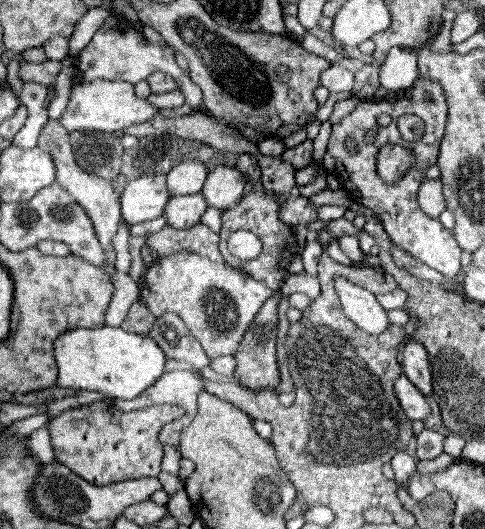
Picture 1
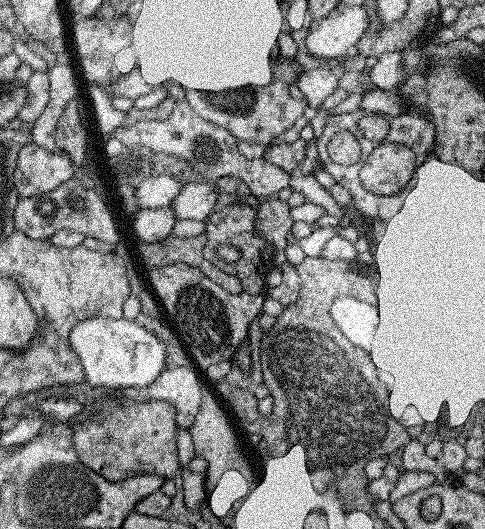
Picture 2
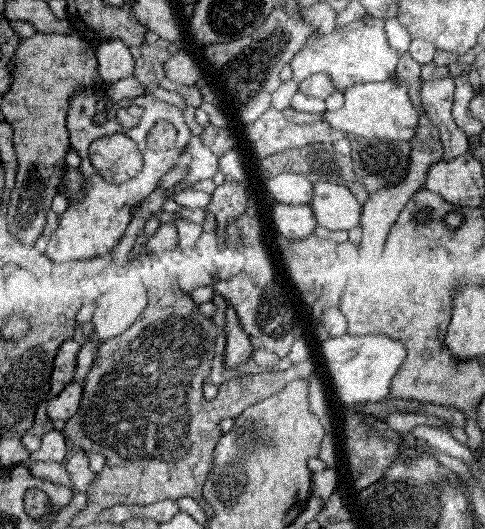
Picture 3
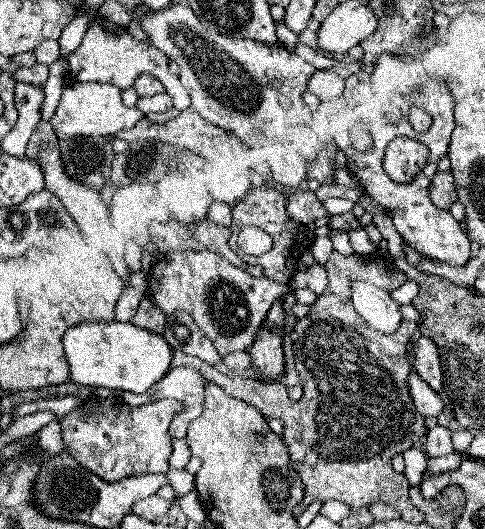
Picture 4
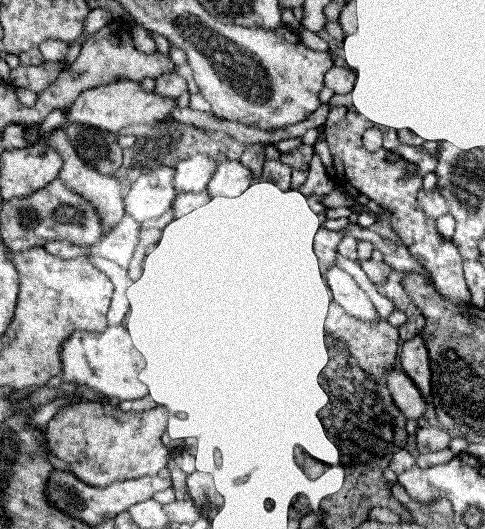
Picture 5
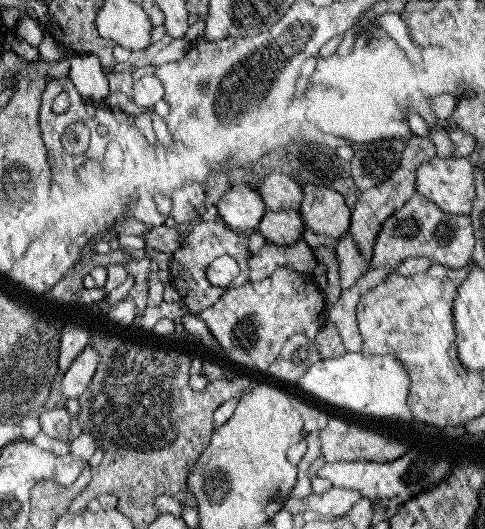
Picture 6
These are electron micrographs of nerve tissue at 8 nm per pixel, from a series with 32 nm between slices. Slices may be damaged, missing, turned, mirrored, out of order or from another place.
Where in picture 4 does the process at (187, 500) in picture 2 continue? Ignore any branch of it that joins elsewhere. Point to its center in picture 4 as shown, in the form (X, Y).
(183, 483)

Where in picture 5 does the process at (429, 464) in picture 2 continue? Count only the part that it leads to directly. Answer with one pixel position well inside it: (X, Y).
(428, 440)

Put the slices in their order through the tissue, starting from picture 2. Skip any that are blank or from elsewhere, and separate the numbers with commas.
2, 3, 4, 1, 6, 5

